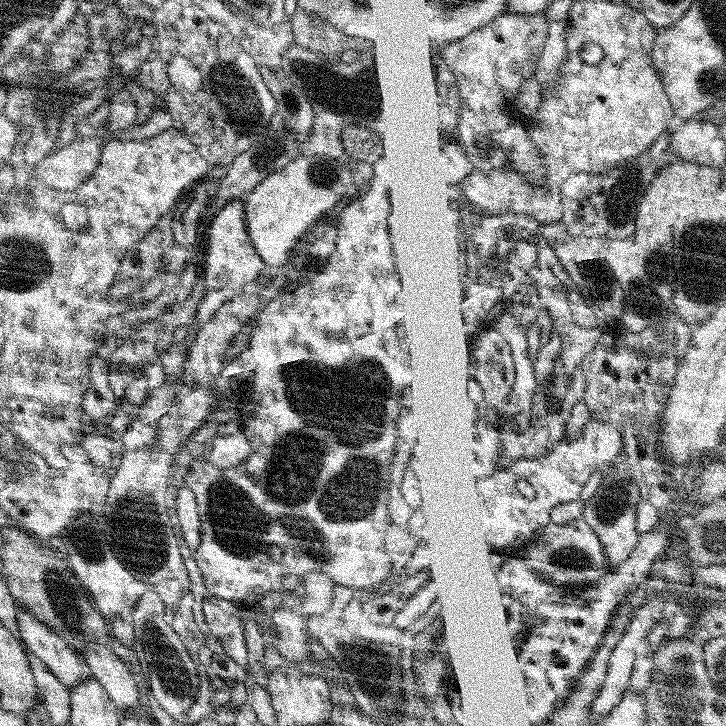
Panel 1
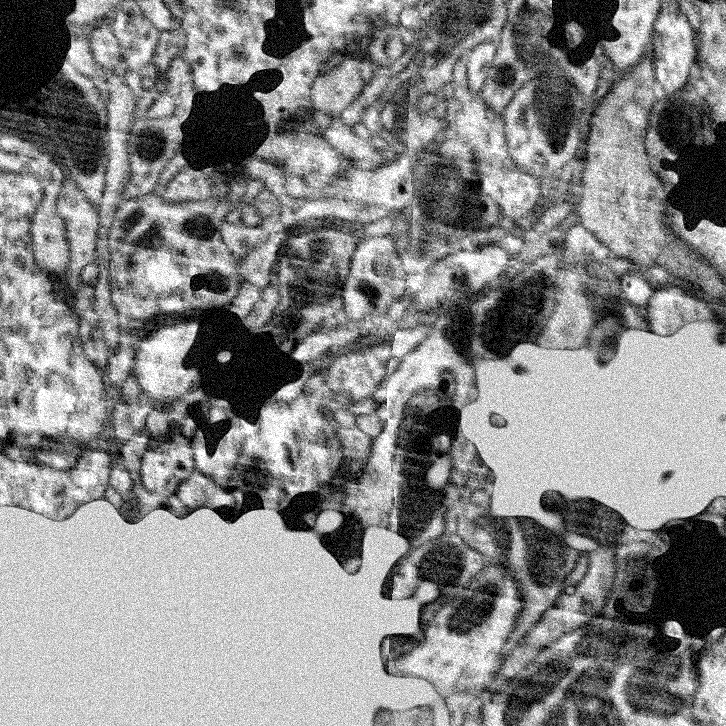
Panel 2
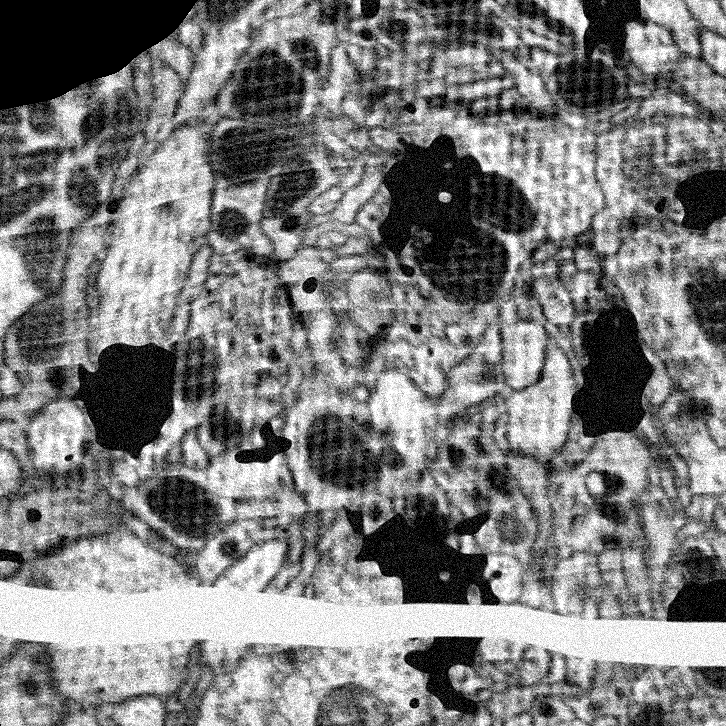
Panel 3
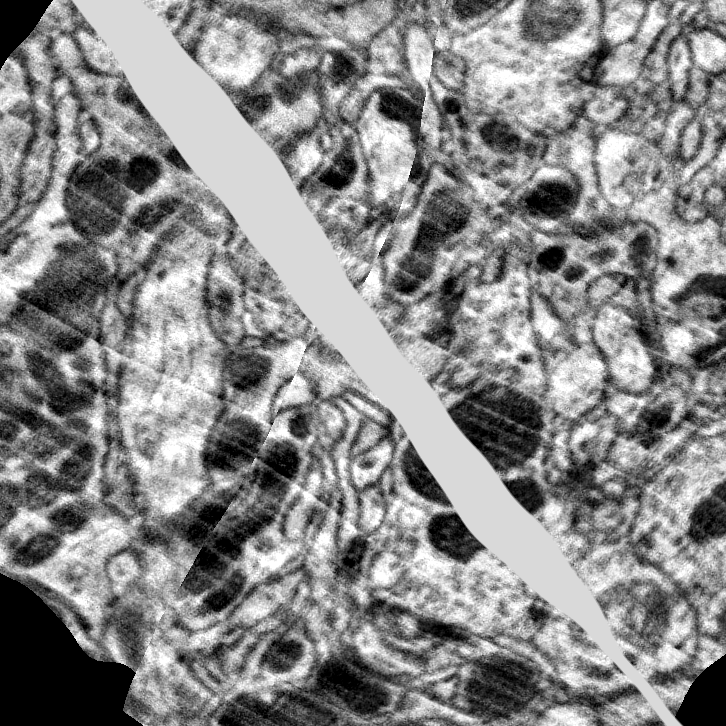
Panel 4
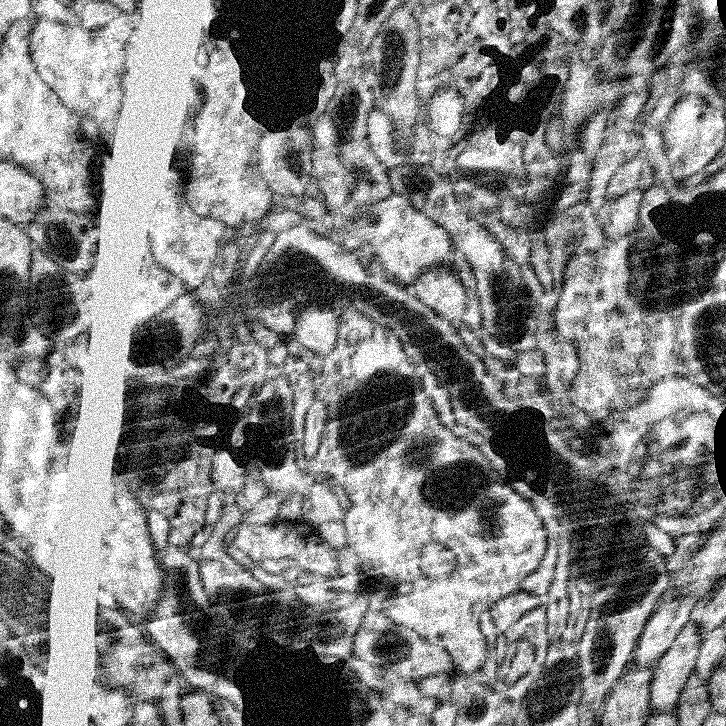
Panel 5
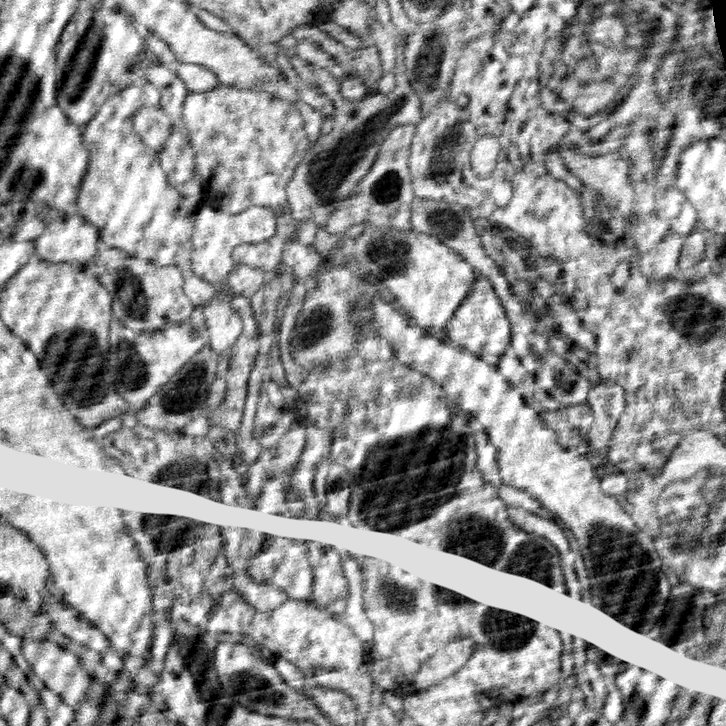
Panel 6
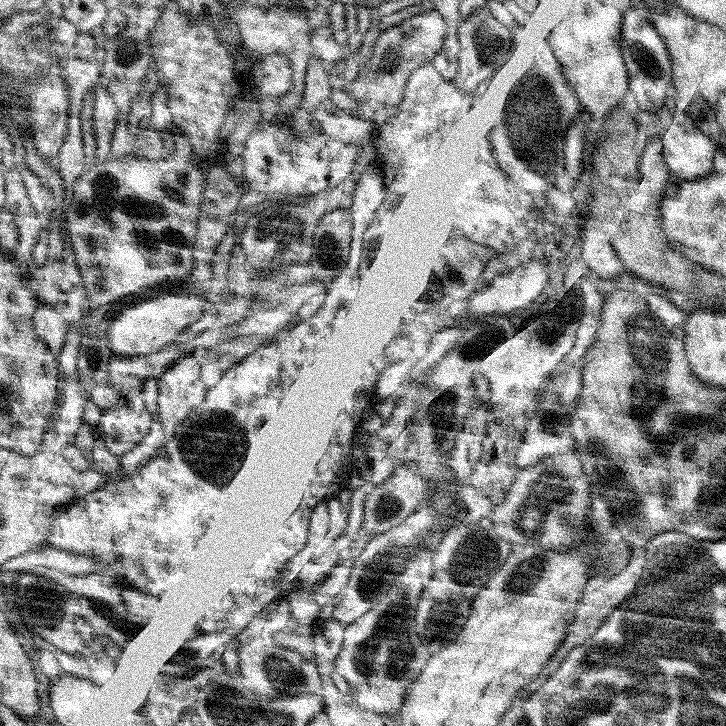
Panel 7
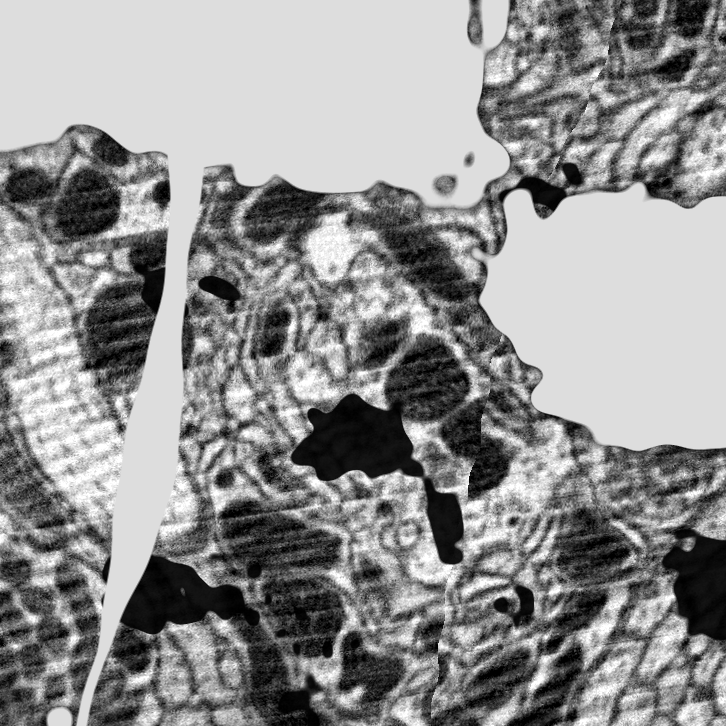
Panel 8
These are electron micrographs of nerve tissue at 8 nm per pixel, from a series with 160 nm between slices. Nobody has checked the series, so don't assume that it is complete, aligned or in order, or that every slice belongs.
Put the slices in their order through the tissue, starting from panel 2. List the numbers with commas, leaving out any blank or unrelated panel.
2, 7, 4, 3, 8, 5, 6, 1

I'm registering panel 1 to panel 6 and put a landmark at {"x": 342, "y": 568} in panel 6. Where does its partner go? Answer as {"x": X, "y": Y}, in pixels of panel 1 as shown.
{"x": 400, "y": 460}

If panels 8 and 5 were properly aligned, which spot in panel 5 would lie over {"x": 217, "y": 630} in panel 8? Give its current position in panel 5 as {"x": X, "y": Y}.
{"x": 232, "y": 716}

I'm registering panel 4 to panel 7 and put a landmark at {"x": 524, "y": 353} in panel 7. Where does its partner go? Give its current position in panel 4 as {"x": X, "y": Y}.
{"x": 389, "y": 169}

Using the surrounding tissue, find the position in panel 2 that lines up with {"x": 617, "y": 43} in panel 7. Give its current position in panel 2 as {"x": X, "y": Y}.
{"x": 642, "y": 23}

